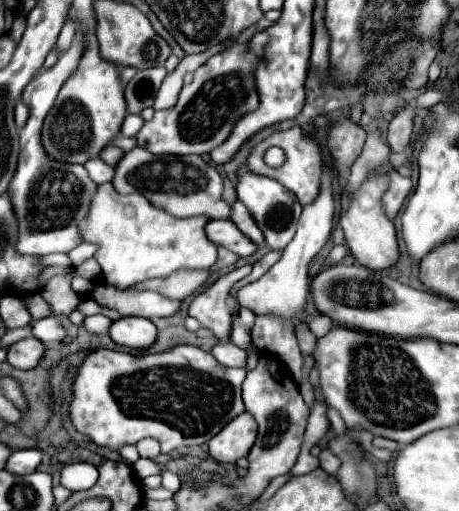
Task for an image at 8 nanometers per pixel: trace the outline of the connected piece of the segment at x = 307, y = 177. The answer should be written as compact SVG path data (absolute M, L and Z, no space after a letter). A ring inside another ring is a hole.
M293 127L293 129L287 129L287 131L279 131L271 137L267 137L263 143L259 143L253 151L251 151L251 157L247 159L247 169L249 173L257 173L257 175L273 175L277 181L283 181L283 185L293 191L297 195L297 199L301 201L301 205L307 205L309 201L313 201L313 197L317 197L319 193L319 173L321 173L321 149L315 141L315 137L303 133L301 127ZM271 145L277 145L285 151L287 155L287 161L283 167L279 169L271 169L265 165L263 161L263 153L271 147Z

